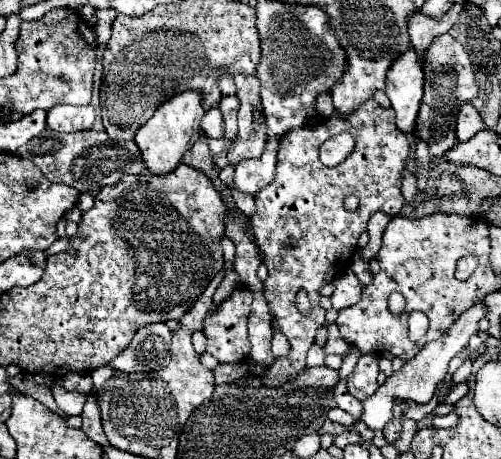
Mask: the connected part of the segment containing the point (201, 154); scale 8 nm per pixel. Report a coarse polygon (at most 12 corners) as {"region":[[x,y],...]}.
{"region":[[200,131],[183,164],[201,170],[217,190],[227,186],[219,180],[207,136]]}

